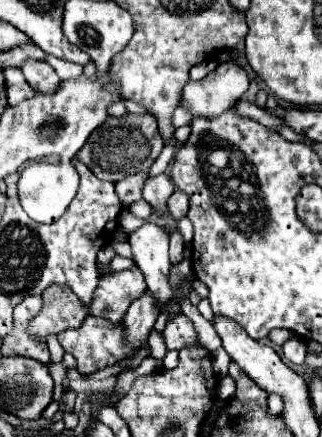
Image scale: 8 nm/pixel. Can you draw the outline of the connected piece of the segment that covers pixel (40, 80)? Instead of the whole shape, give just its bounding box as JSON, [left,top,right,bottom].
[21,61,61,93]

